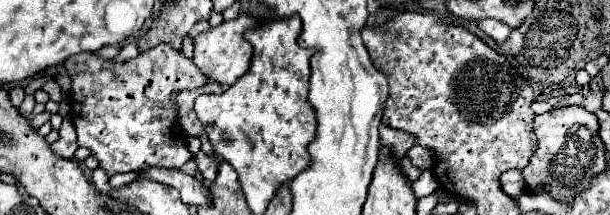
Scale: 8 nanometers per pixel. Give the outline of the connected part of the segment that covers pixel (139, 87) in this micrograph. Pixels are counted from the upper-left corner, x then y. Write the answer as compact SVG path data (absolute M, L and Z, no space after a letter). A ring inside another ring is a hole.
M156 45L148 51L138 53L138 57L114 63L110 59L102 59L96 53L76 53L64 61L66 73L72 79L72 91L68 93L70 103L70 121L78 133L78 145L88 147L92 155L100 161L100 167L108 173L128 173L138 171L144 167L166 167L166 169L180 169L192 153L186 147L186 135L178 125L178 115L172 103L172 95L182 89L194 89L206 85L206 75L192 65L180 49L170 45Z

